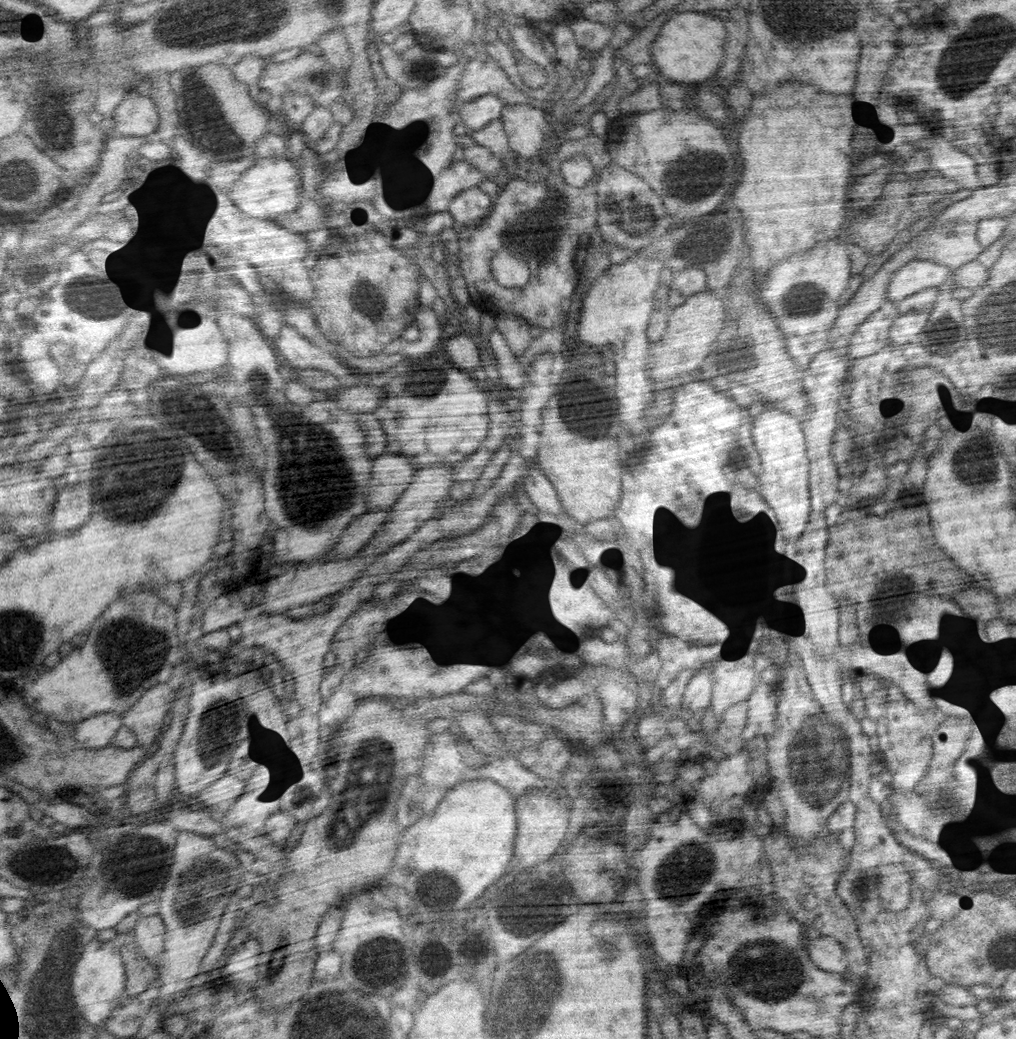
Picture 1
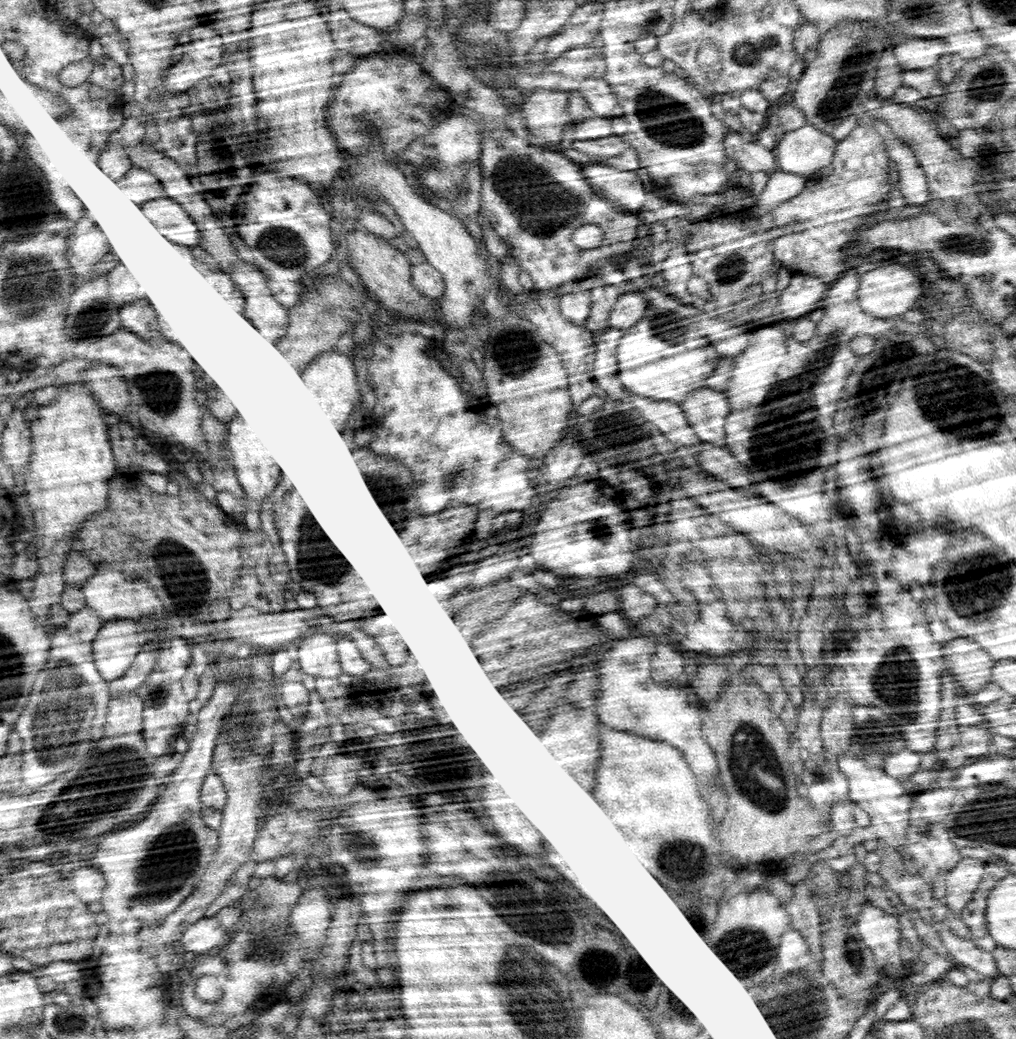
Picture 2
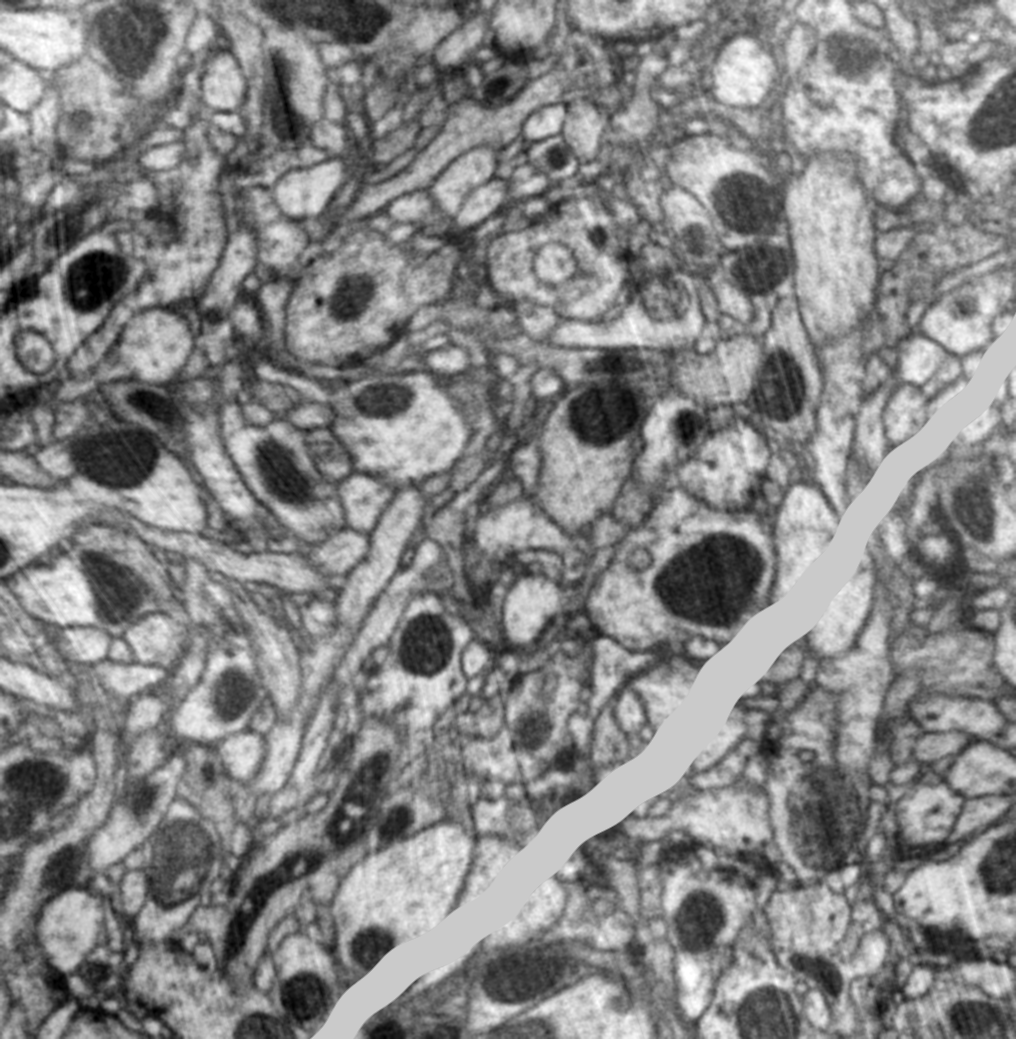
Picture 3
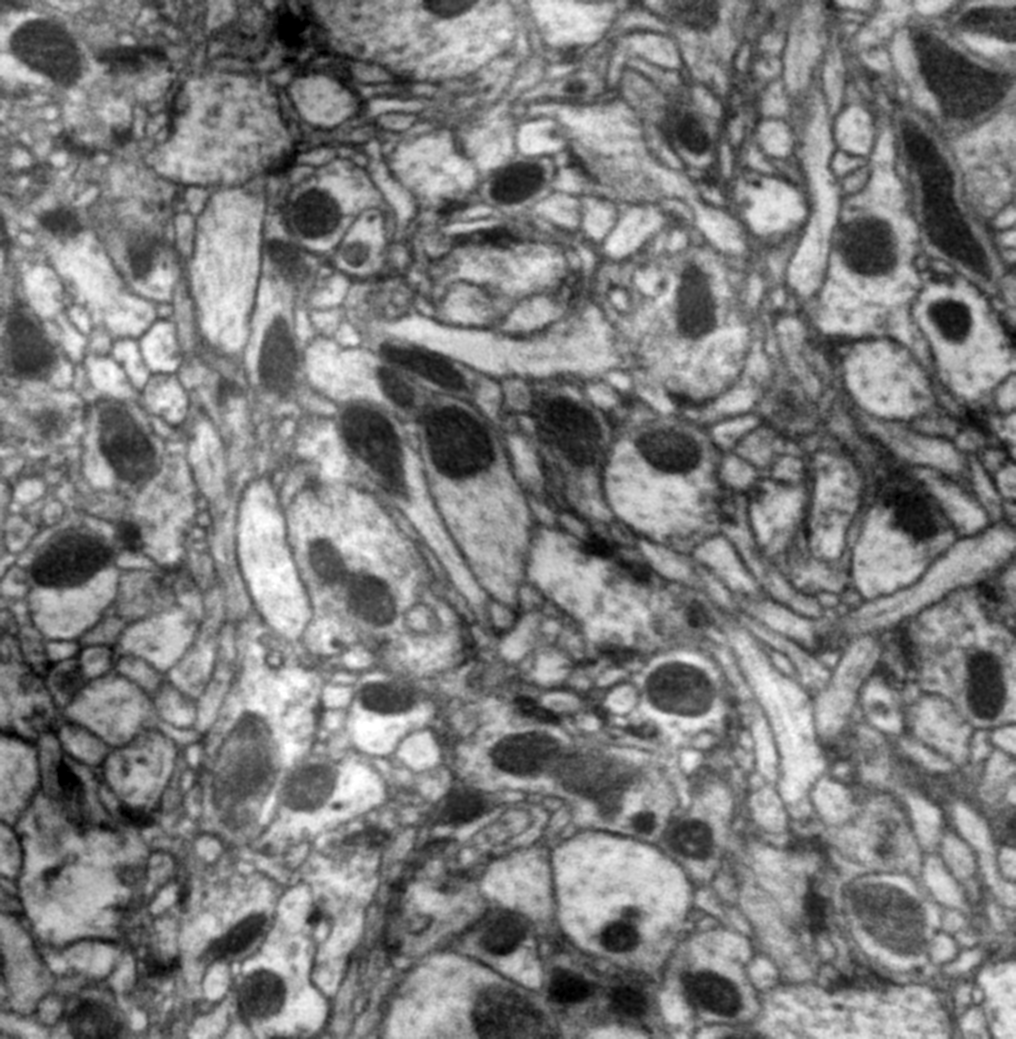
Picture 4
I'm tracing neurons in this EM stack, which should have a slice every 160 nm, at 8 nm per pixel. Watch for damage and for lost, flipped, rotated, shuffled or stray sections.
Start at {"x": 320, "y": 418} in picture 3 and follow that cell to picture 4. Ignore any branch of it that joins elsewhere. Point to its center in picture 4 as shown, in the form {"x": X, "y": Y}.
{"x": 735, "y": 474}

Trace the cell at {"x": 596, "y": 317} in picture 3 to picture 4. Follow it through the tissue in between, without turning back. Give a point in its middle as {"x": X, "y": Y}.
{"x": 507, "y": 267}

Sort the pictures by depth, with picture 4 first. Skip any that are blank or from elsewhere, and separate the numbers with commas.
4, 3, 1, 2

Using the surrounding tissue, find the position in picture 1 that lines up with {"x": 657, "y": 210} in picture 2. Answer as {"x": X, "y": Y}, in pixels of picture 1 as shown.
{"x": 436, "y": 240}

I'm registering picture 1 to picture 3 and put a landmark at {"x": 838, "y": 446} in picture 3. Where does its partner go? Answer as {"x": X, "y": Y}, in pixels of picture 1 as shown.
{"x": 801, "y": 378}

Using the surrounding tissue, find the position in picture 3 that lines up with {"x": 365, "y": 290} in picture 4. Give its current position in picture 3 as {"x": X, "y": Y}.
{"x": 688, "y": 287}

